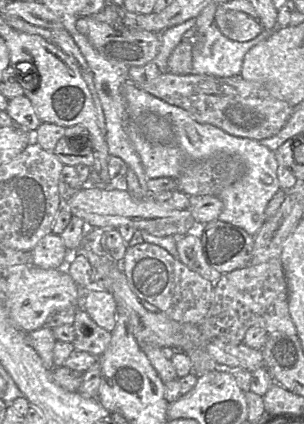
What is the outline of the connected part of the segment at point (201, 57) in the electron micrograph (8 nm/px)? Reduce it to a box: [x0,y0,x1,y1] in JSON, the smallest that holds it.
[190,24,282,77]

